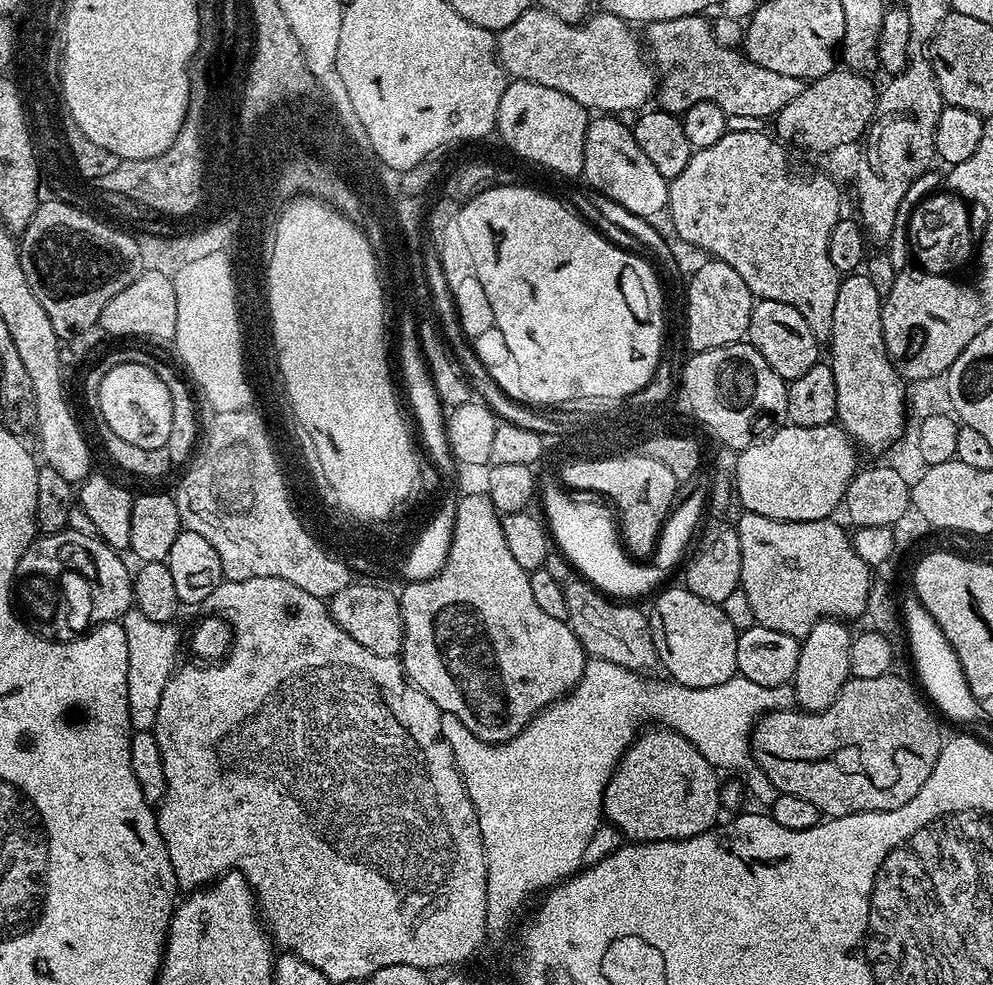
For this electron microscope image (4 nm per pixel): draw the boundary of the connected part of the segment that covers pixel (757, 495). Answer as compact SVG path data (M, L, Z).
M833 422L826 426L787 423L754 446L739 449L736 458L736 493L745 512L775 520L827 520L844 502L846 486L858 471L857 445Z

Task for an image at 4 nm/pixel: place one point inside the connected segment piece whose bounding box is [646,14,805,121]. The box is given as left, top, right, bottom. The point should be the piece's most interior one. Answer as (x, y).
(692, 66)

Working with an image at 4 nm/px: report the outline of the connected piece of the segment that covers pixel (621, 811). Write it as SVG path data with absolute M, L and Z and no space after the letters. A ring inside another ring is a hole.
M663 726L649 727L641 731L632 741L628 753L610 778L604 791L603 819L607 823L609 820L628 842L685 840L697 836L713 827L717 823L716 815L722 812L720 804L722 780L716 776L719 776L717 769L713 768L710 762L706 762L706 758L702 758L699 750L686 738L682 738L682 734Z

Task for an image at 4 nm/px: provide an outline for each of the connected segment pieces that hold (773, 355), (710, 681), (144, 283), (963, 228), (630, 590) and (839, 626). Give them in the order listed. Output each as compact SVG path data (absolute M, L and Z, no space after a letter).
M757 299L752 306L746 340L758 350L758 354L762 354L762 358L766 358L770 370L785 382L802 378L802 374L821 359L821 341L816 339L810 326L806 326L806 318L802 318L794 306L786 306L786 302Z
M677 586L668 588L652 604L652 612L647 613L648 625L652 631L652 641L659 667L664 667L669 672L675 683L687 688L705 688L706 686L722 686L722 682L737 675L736 659L738 658L738 635L735 626L730 623L730 618L720 609L719 604L711 604L689 588Z
M145 270L130 286L126 286L102 310L99 327L112 336L157 336L160 340L175 341L178 326L178 298L172 276Z
M940 190L928 196L927 199L921 200L909 215L909 233L911 241L913 243L918 242L920 250L919 267L932 276L951 273L953 271L952 268L962 265L966 260L965 257L971 250L972 253L974 250L974 237L969 220L968 205L966 205L963 197L953 192Z
M555 490L543 496L542 503L543 515L550 525L550 536L555 547L563 552L573 569L601 593L612 598L632 598L628 596L640 596L665 579L666 573L662 570L640 572L640 568L632 568L620 556L620 548L616 548L616 536L612 536L611 521L608 521L603 508L595 508L593 504L572 504L572 500L564 500L564 496Z
M822 618L808 632L808 635L800 640L800 653L798 654L798 666L796 675L792 677L791 687L796 687L796 700L805 712L821 712L838 698L842 686L852 676L850 670L850 646L853 633L843 619Z

